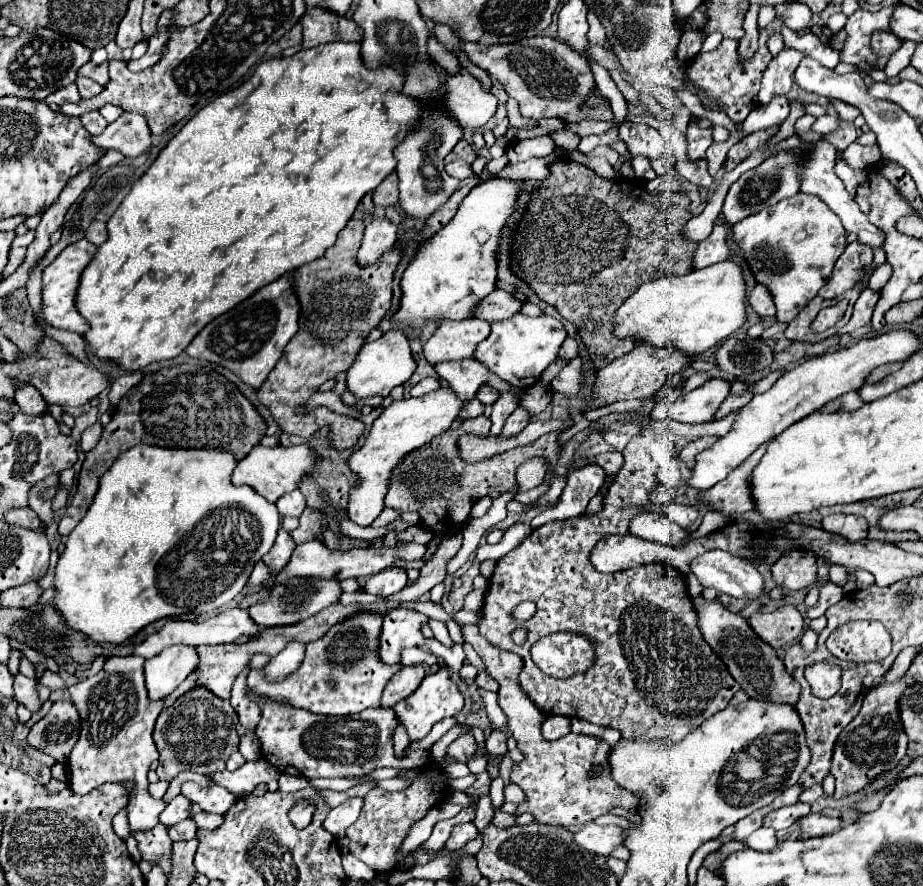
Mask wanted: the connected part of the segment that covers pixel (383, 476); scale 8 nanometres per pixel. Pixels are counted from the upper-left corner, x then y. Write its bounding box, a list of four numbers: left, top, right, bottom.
[349,386,465,526]

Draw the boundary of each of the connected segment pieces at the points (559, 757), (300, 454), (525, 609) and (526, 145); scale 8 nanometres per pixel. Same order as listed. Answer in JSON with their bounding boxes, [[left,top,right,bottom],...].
[[461,624,639,826],[233,444,321,502],[513,602,535,620],[507,136,555,166]]

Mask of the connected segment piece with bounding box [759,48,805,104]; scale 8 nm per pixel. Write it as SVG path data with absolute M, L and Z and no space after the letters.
M783 48L779 52L779 56L775 56L771 60L771 64L763 72L763 80L761 80L761 90L759 90L761 104L769 104L775 96L789 94L789 90L793 86L793 72L799 66L803 56L805 56L803 52Z

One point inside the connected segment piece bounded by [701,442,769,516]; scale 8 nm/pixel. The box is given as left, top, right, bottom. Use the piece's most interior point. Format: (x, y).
(733, 494)

